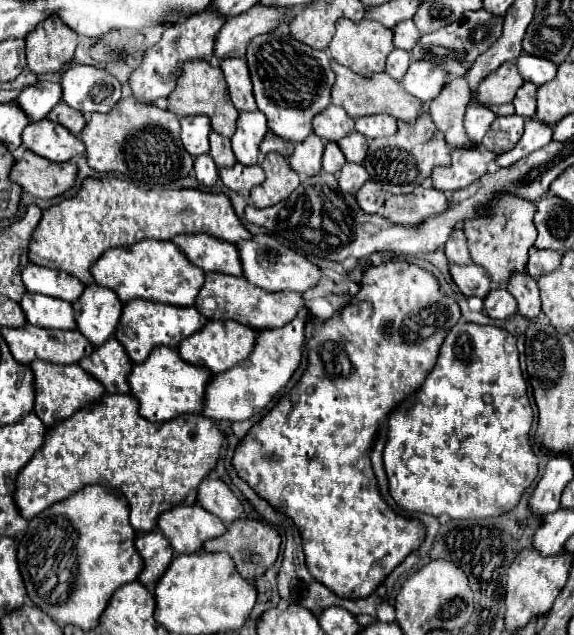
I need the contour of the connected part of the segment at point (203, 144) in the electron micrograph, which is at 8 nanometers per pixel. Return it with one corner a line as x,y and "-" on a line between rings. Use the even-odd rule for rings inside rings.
186,116
180,118
180,138
192,156
200,156
208,152
208,134
210,134
210,118
208,116

